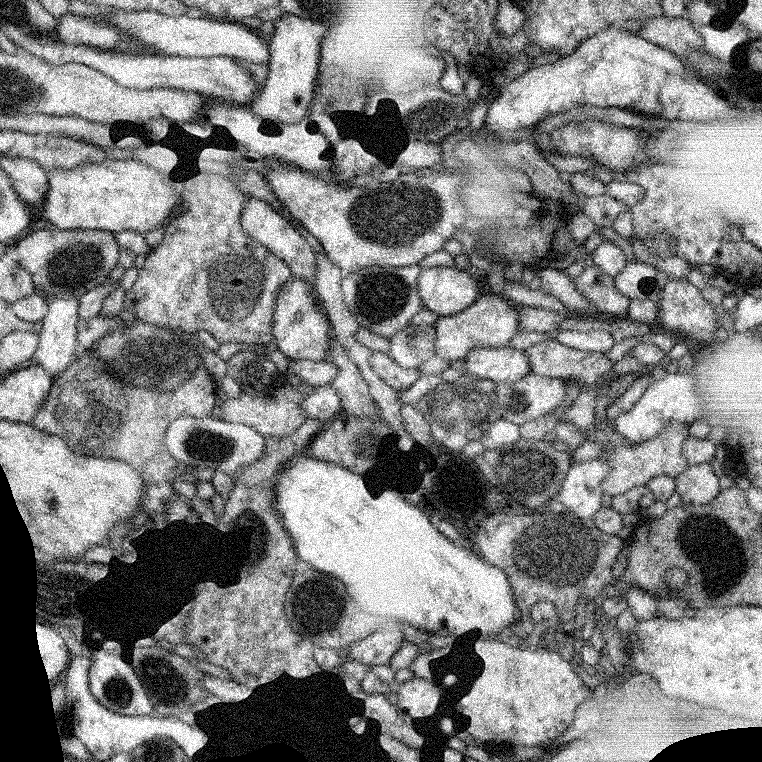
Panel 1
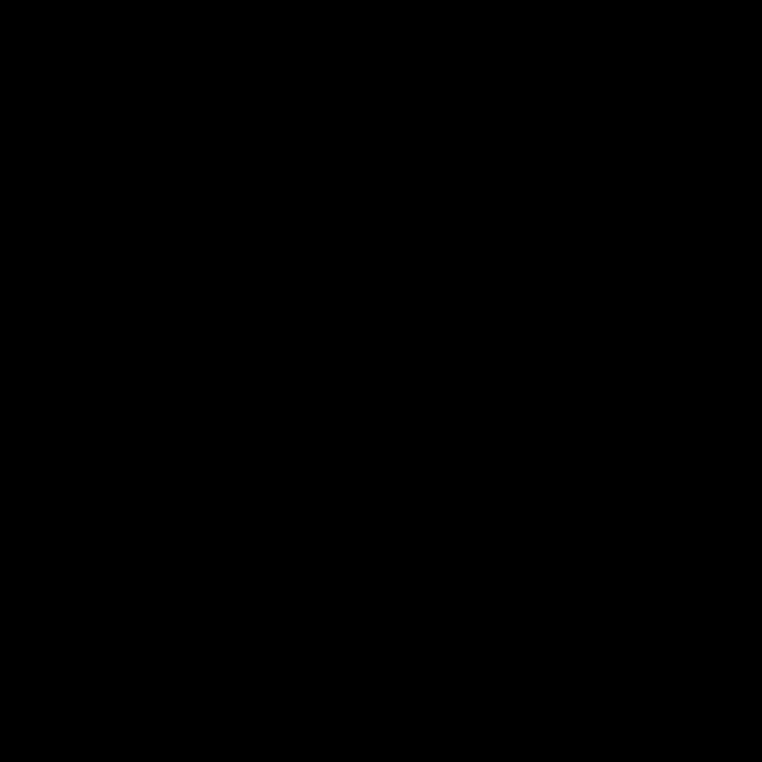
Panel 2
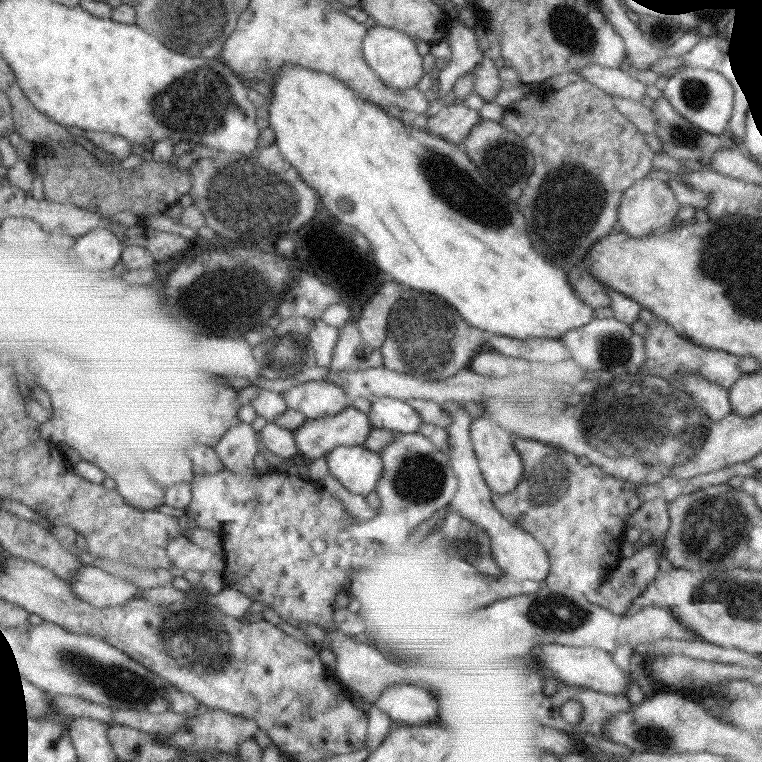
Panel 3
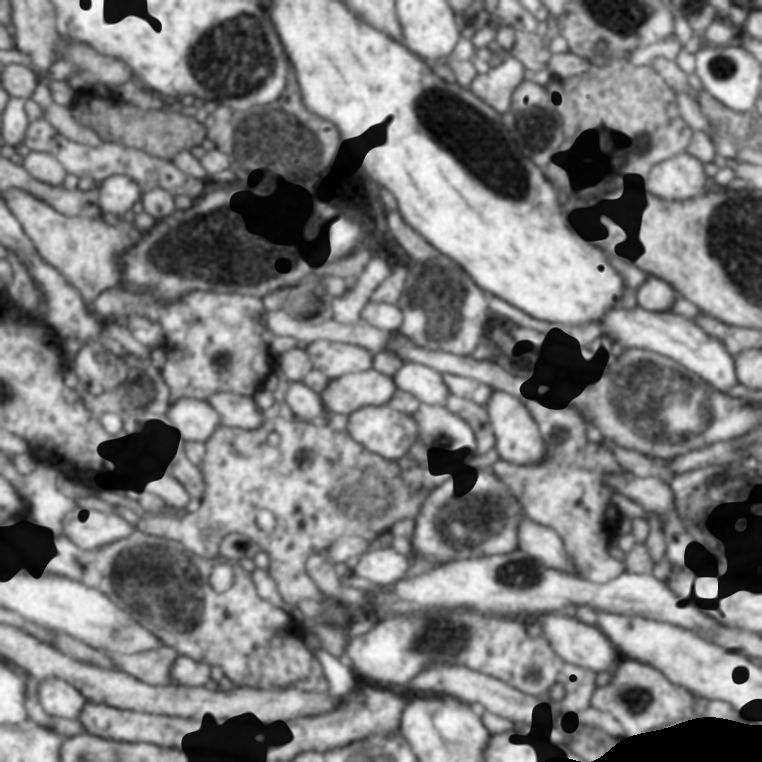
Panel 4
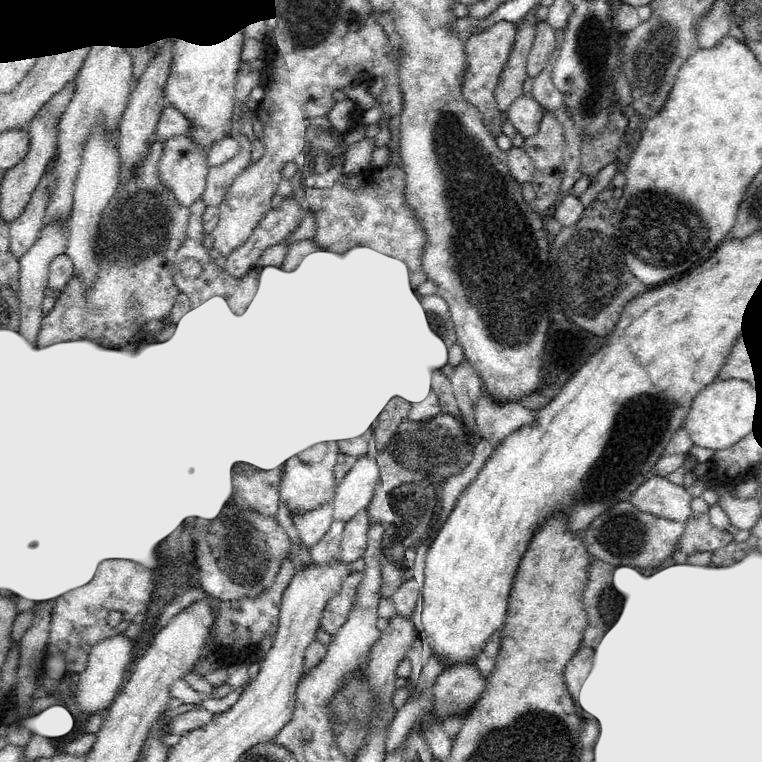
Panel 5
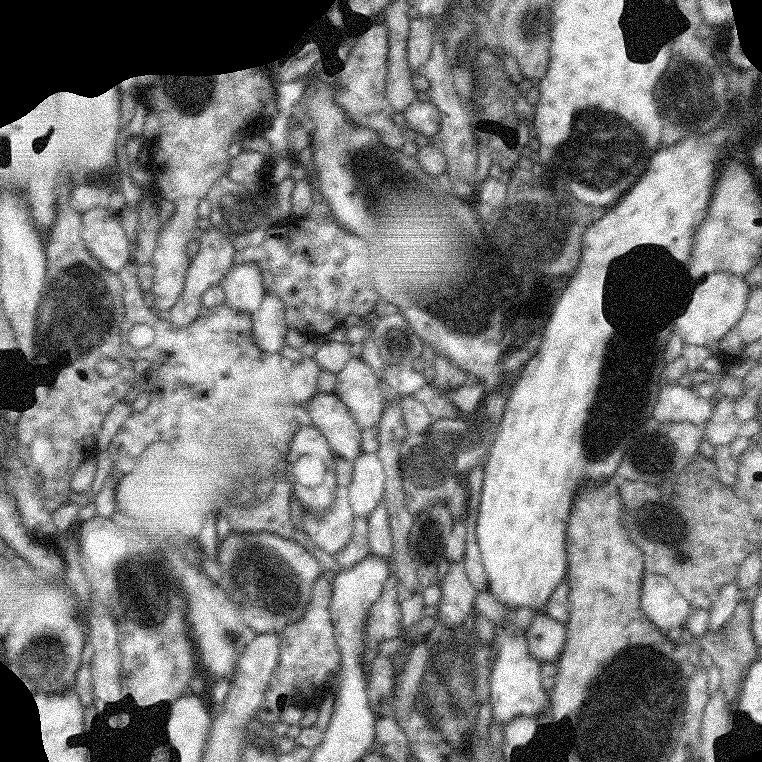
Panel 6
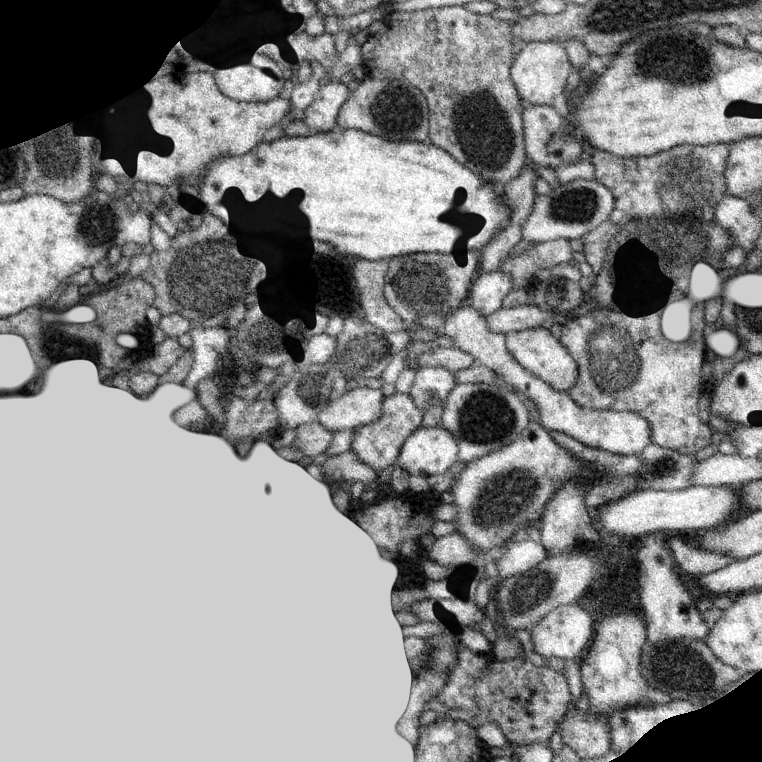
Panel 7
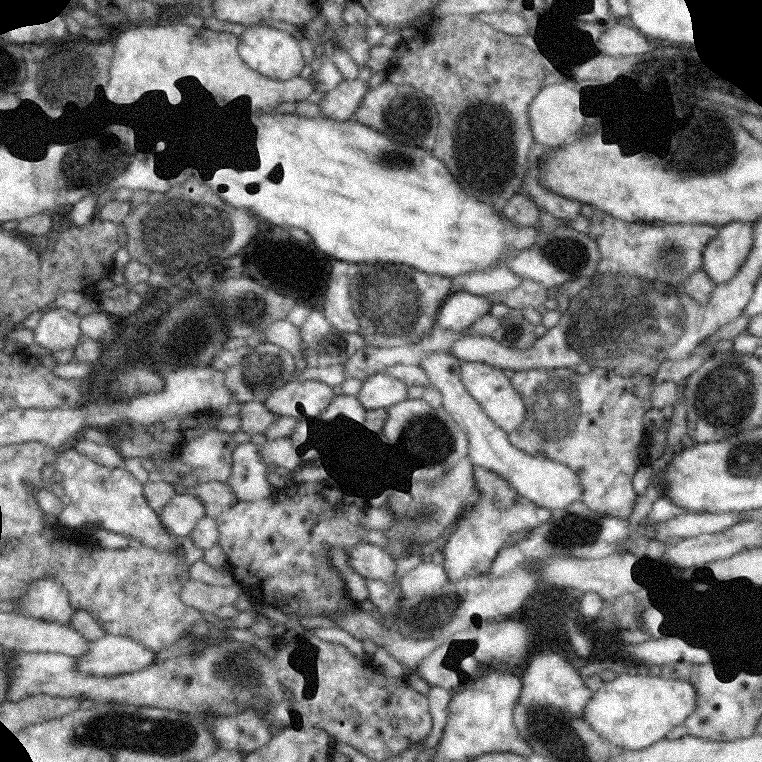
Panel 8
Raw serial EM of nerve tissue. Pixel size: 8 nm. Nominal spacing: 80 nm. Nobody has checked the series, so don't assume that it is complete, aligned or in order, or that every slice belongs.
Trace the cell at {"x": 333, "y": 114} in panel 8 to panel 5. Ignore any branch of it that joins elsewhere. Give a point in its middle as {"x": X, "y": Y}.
{"x": 658, "y": 495}

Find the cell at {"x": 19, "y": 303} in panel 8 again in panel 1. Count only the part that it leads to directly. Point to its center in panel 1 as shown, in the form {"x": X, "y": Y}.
{"x": 730, "y": 555}

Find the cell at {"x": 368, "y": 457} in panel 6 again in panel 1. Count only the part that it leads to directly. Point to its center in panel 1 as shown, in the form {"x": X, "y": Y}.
{"x": 410, "y": 348}

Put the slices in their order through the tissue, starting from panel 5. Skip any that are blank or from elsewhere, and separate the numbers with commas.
5, 6, 4, 3, 8, 7, 1

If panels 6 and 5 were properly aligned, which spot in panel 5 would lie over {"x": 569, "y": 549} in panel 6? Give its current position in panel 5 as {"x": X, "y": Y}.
{"x": 511, "y": 598}

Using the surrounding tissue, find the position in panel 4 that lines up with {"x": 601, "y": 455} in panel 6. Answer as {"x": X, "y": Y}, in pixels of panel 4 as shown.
{"x": 520, "y": 176}

